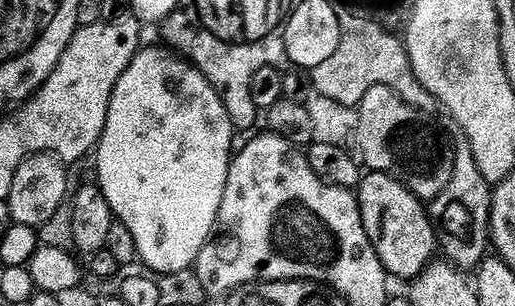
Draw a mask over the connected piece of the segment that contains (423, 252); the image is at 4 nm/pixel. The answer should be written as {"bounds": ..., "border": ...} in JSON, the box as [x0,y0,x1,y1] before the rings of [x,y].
{"bounds":[355,172,438,282],"border":[[[366,172],[355,189],[361,209],[367,239],[373,244],[381,266],[390,278],[412,282],[429,268],[438,252],[437,237],[426,206],[406,185],[401,185],[386,173]]]}

